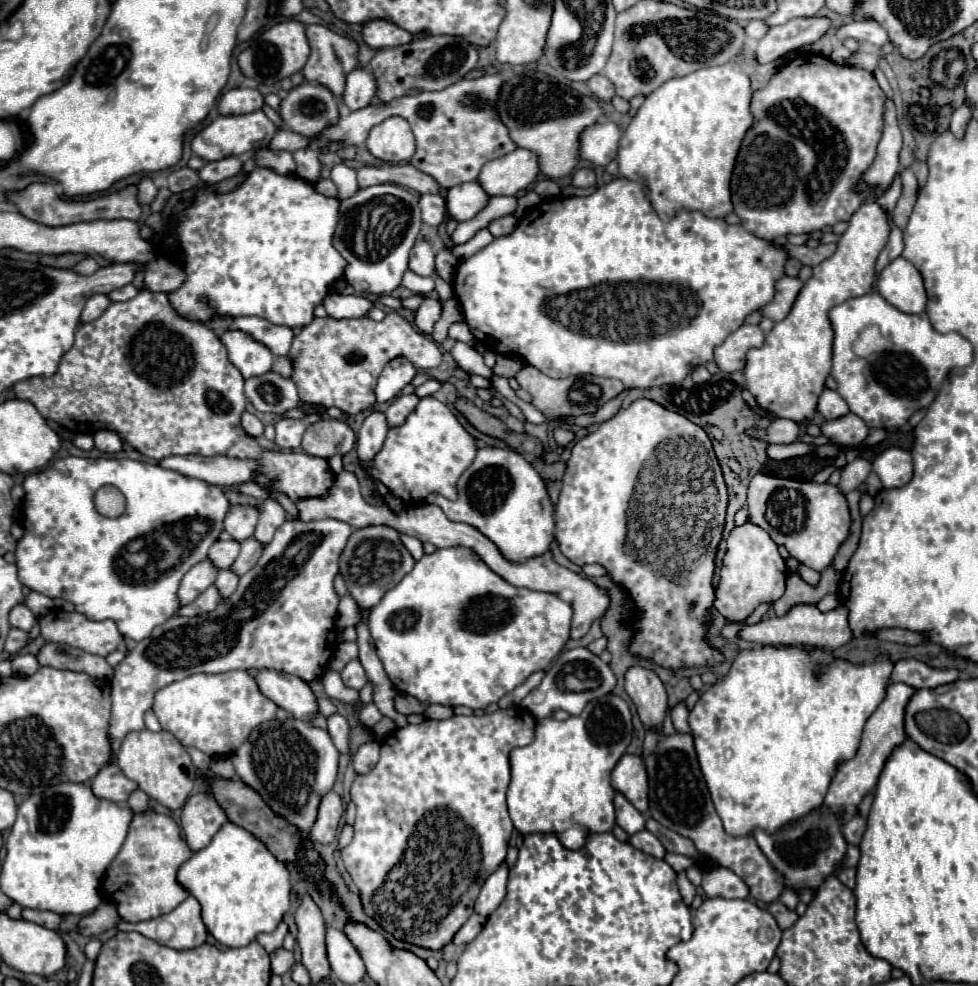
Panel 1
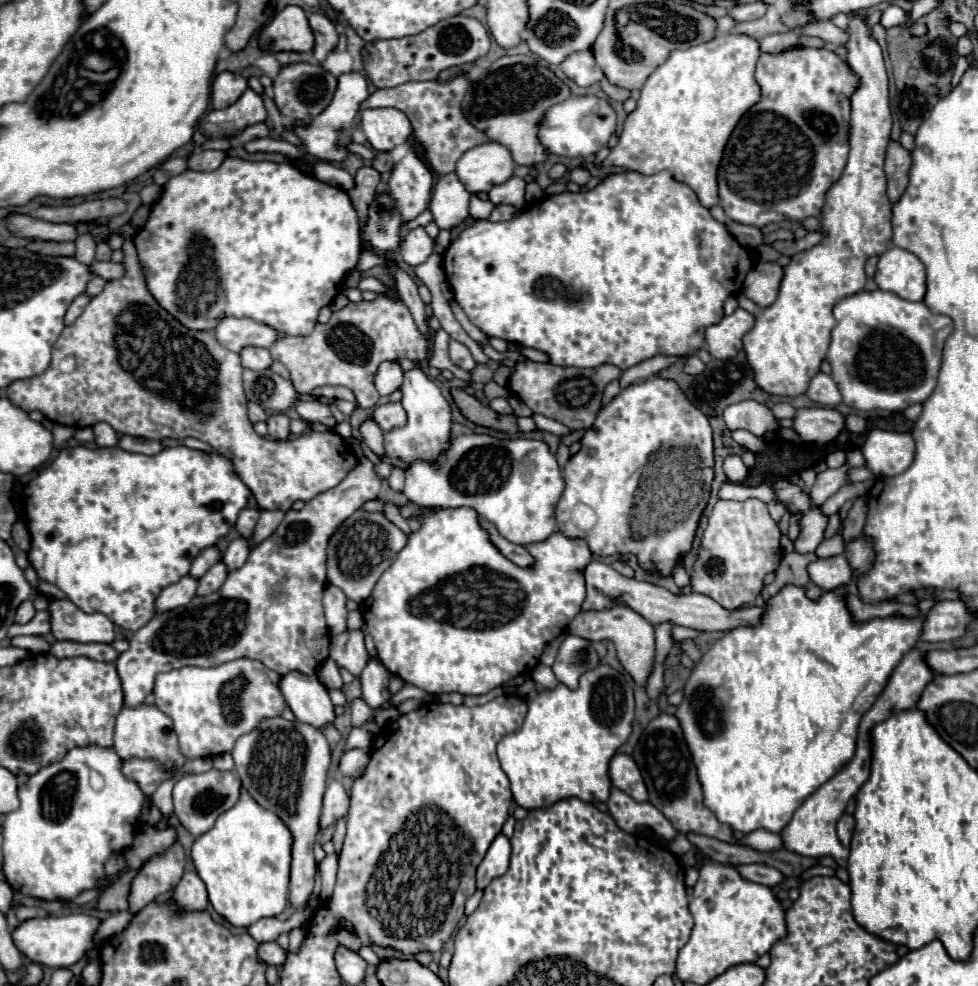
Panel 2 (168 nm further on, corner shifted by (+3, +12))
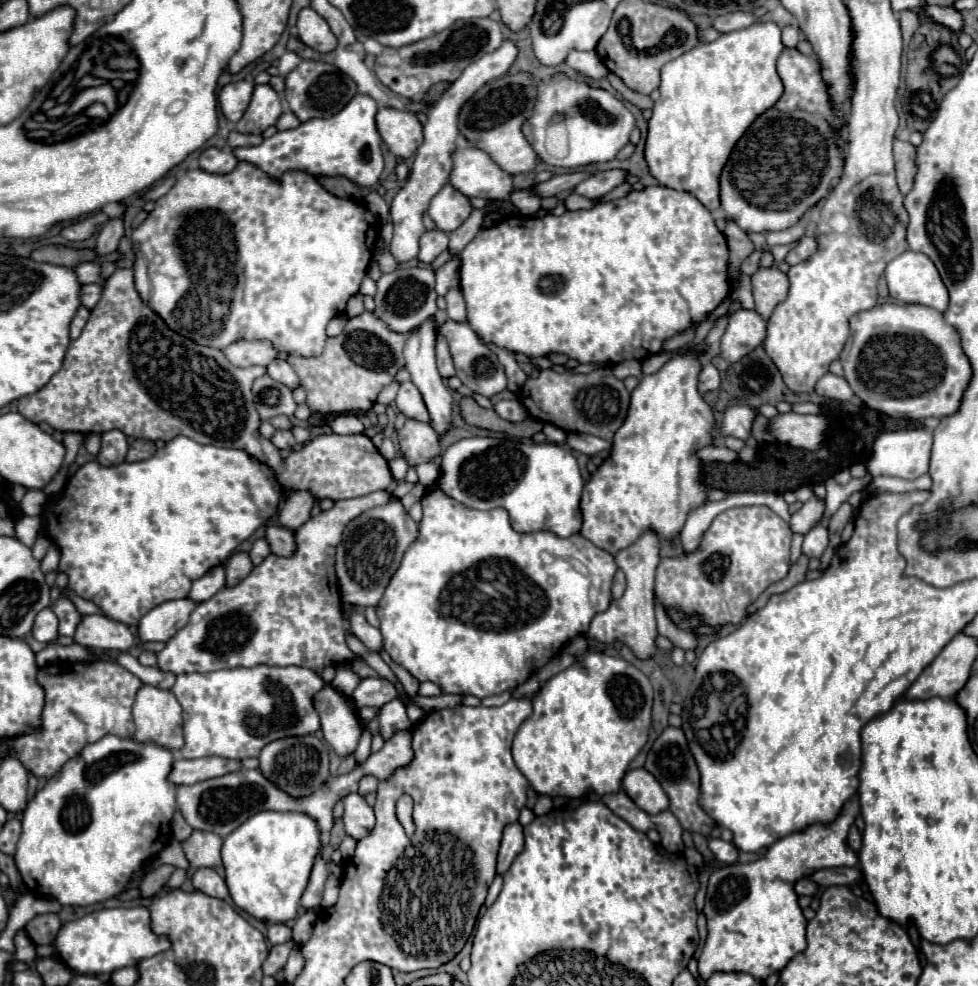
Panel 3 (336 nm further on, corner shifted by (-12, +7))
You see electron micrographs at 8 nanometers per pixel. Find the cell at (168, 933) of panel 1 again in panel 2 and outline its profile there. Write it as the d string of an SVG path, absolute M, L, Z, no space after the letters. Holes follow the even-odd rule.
M185 870L183 878L173 890L173 900L179 904L181 910L205 910L209 904L205 882L197 876L195 870Z

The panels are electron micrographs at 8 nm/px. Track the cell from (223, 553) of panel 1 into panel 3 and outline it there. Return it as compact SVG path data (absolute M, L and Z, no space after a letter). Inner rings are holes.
M218 565L214 569L210 569L204 577L194 581L192 591L188 593L188 597L194 599L196 603L202 603L202 601L206 601L208 597L212 597L216 591L220 591L224 587L224 579L226 579L224 567Z

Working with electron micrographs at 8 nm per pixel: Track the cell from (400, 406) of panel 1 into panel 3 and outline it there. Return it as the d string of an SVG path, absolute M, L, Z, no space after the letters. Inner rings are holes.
M406 419L404 427L398 431L400 449L410 465L426 463L438 455L438 435L428 423Z

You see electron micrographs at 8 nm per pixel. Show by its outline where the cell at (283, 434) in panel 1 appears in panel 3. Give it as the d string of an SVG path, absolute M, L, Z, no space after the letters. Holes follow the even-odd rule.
M276 431L272 437L272 443L278 449L294 449L296 447L296 439L294 439L292 431Z

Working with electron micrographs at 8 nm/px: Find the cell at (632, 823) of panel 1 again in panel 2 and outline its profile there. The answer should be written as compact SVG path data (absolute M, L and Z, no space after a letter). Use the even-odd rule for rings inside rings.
M611 788L607 808L617 826L625 832L635 832L637 826L647 826L665 840L673 840L677 834L671 822L651 802L635 802L631 796L617 788Z

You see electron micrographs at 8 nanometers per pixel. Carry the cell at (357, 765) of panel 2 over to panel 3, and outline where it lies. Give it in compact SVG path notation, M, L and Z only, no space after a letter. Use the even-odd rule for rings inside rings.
M364 775L362 779L360 779L360 787L358 787L358 793L360 795L368 795L370 791L376 791L376 787L378 787L378 779L376 777L372 777L372 775Z

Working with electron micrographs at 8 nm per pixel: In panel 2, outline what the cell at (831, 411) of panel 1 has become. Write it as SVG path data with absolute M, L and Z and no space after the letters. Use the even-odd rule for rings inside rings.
M817 372L807 388L807 396L823 406L837 406L841 402L841 392L829 374Z

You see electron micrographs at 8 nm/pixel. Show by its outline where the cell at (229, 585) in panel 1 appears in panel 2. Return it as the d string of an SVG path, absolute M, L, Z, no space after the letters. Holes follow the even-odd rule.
M237 538L229 544L227 552L223 554L223 562L227 564L229 570L237 570L237 568L241 568L241 564L245 564L249 552L251 552L249 542L245 538Z

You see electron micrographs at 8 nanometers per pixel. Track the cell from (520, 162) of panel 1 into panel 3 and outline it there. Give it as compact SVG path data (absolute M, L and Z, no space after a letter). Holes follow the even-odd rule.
M476 147L456 149L452 161L454 165L450 173L450 183L466 197L482 197L482 199L498 201L498 199L506 199L514 189L514 177L510 173L504 173L500 165L496 165L496 161L492 161L492 157L488 157L488 153L484 153L482 149Z

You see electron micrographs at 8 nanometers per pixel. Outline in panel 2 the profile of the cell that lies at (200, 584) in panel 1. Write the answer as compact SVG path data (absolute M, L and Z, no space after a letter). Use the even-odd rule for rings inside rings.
M183 576L179 582L169 584L167 588L161 590L161 594L155 600L155 614L171 612L175 608L189 604L189 600L195 596L195 590L197 590L197 580L191 576Z

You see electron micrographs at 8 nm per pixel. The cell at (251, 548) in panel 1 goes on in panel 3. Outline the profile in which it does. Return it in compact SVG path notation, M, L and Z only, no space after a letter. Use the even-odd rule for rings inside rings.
M296 491L286 499L286 503L278 515L278 521L282 527L296 531L300 525L304 525L304 521L308 521L312 507L314 507L314 497L310 493Z

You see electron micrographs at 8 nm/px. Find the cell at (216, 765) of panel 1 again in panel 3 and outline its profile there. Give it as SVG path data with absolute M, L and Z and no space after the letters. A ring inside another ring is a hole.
M260 811L244 821L236 831L232 831L222 843L222 865L226 873L226 885L234 905L258 921L286 923L296 919L300 897L308 885L310 869L320 853L320 829L318 823L306 813L278 813L278 811Z

